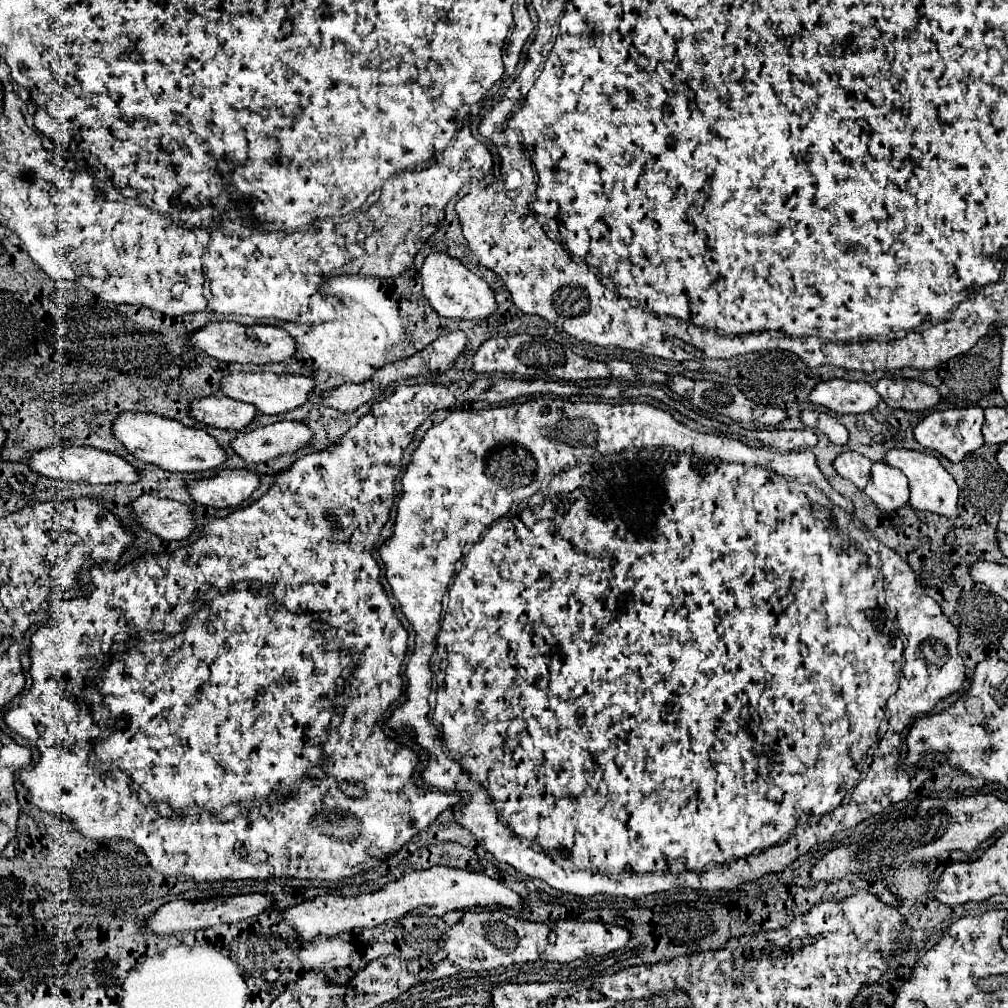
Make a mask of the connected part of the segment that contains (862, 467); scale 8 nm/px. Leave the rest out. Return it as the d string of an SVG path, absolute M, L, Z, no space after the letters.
M843 451L843 453L835 459L835 463L833 463L835 471L837 471L843 479L855 483L859 489L863 489L863 487L867 485L869 473L871 473L871 465L873 465L871 459L865 459L865 455L855 453L855 451Z

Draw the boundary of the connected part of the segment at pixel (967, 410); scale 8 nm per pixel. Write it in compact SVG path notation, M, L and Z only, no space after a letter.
M963 407L963 409L947 409L947 411L937 411L927 415L917 427L915 427L915 439L931 451L939 451L943 457L947 457L951 463L961 461L967 453L975 451L977 447L983 445L983 427L985 415L981 407Z

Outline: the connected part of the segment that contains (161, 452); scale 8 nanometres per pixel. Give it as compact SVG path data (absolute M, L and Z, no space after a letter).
M121 411L113 419L113 435L125 445L125 449L143 463L159 465L167 471L207 471L225 463L225 451L205 431L185 427L175 419L167 419L155 413Z

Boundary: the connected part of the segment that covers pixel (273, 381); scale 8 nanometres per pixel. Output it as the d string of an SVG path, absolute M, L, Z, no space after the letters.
M239 371L239 373L225 375L219 381L219 389L229 399L255 405L259 413L275 415L275 413L291 411L291 409L303 405L307 401L309 391L313 389L313 379L303 377L303 375L277 375L277 373L269 373L269 371L257 371L257 373Z

